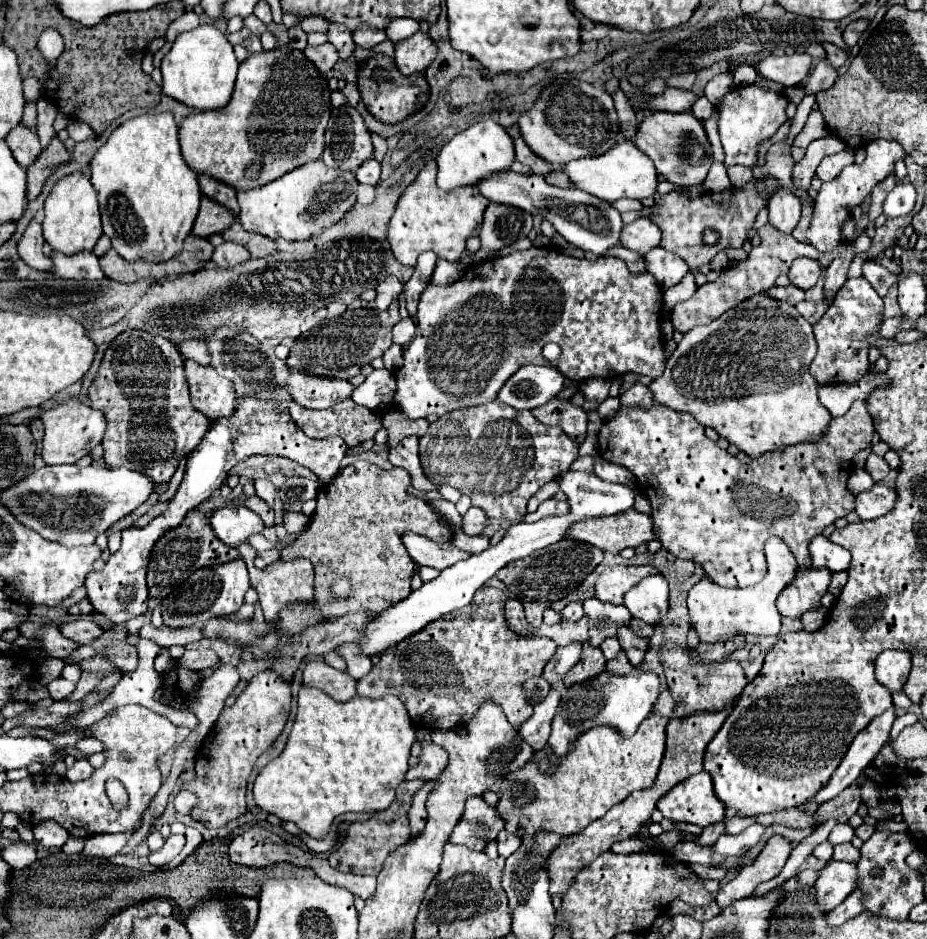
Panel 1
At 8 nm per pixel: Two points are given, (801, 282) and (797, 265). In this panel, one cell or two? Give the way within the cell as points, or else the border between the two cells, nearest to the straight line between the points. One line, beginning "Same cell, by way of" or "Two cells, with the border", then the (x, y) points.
Same cell, by way of (801, 274)

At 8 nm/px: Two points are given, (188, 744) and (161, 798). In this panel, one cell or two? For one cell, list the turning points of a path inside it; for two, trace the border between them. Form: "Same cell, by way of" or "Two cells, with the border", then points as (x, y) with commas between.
Same cell, by way of (175, 771)

